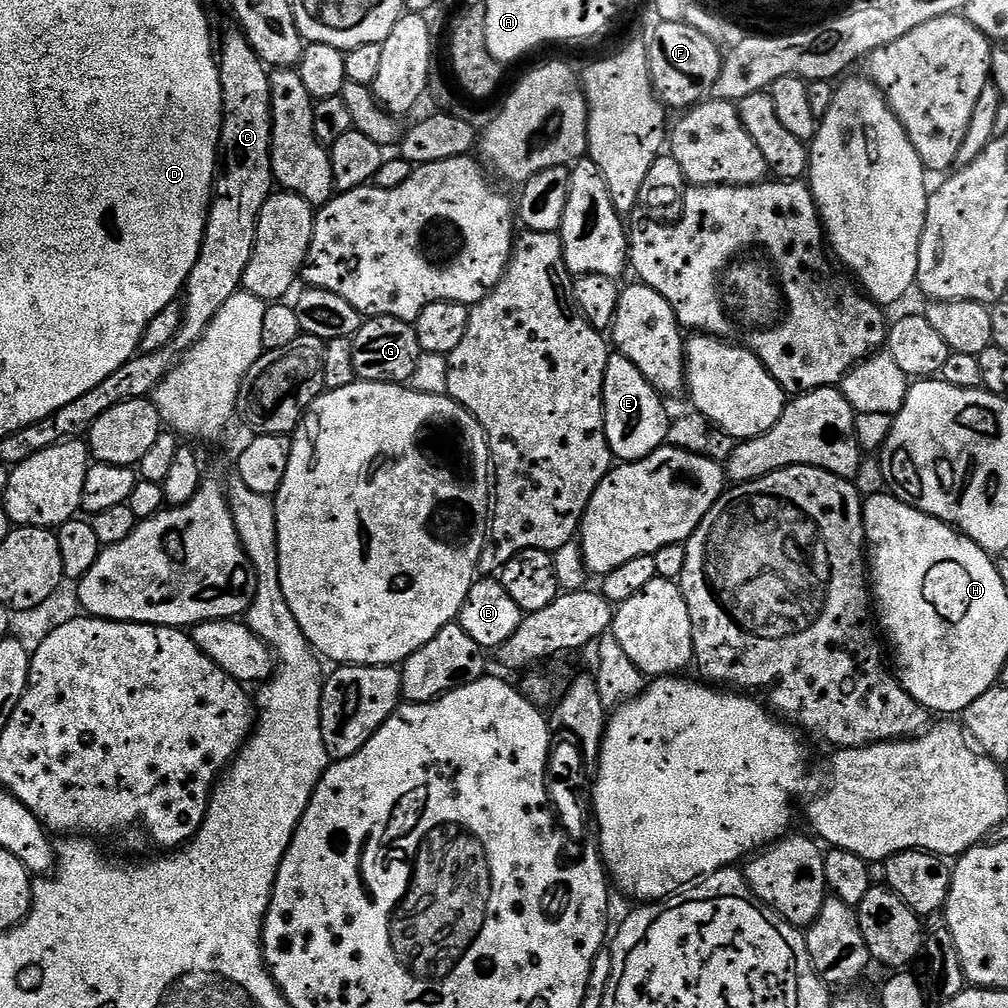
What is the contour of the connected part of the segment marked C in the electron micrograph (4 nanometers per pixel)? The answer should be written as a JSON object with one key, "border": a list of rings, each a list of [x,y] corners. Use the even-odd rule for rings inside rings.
{"border":[[[233,26],[221,40],[219,37],[218,63],[222,82],[222,102],[224,103],[224,117],[220,127],[220,147],[218,149],[222,167],[219,169],[212,189],[213,201],[208,210],[208,224],[204,228],[202,250],[198,254],[198,262],[194,262],[194,270],[190,270],[188,275],[186,295],[182,300],[184,322],[180,325],[178,334],[172,339],[170,345],[171,351],[180,352],[179,354],[187,353],[189,348],[193,348],[200,341],[202,334],[210,326],[210,322],[214,322],[214,314],[222,310],[222,306],[235,292],[241,291],[246,266],[250,262],[250,254],[254,254],[254,238],[260,211],[274,192],[269,69],[257,52],[252,49],[247,36],[236,26]]]}

